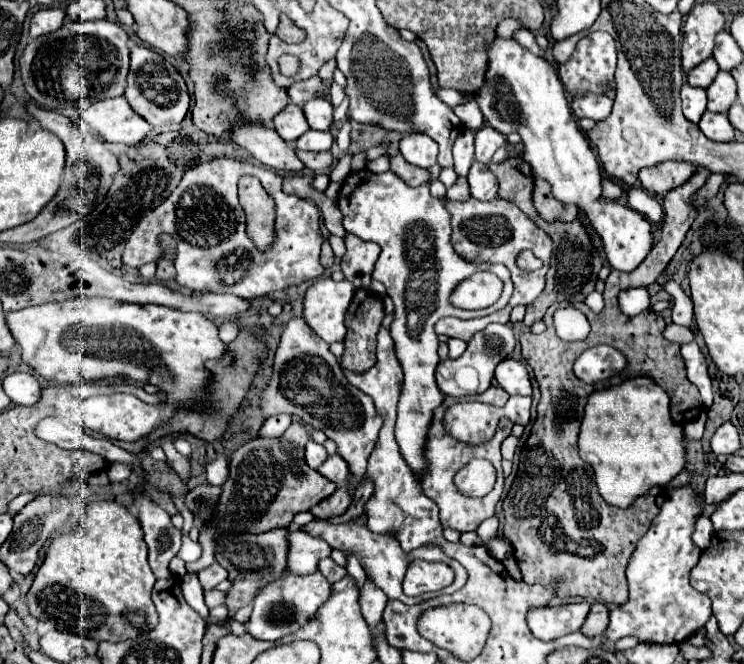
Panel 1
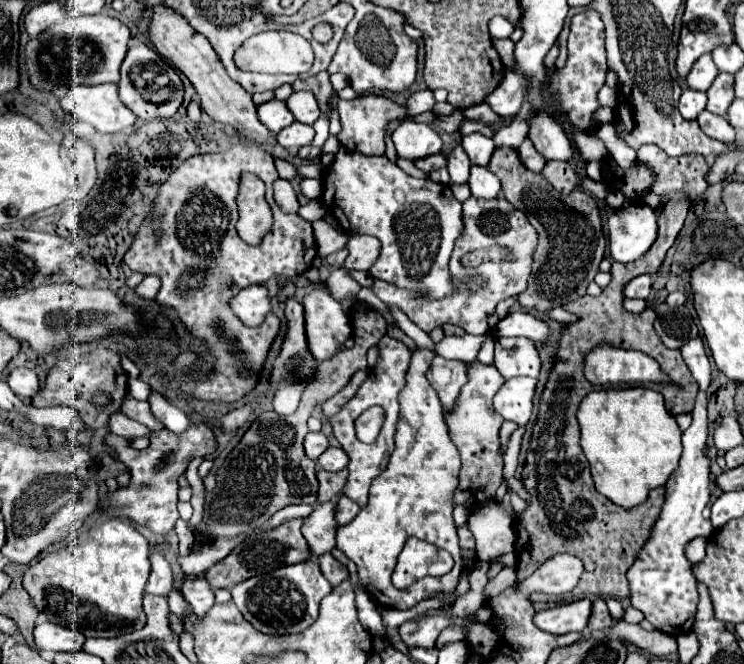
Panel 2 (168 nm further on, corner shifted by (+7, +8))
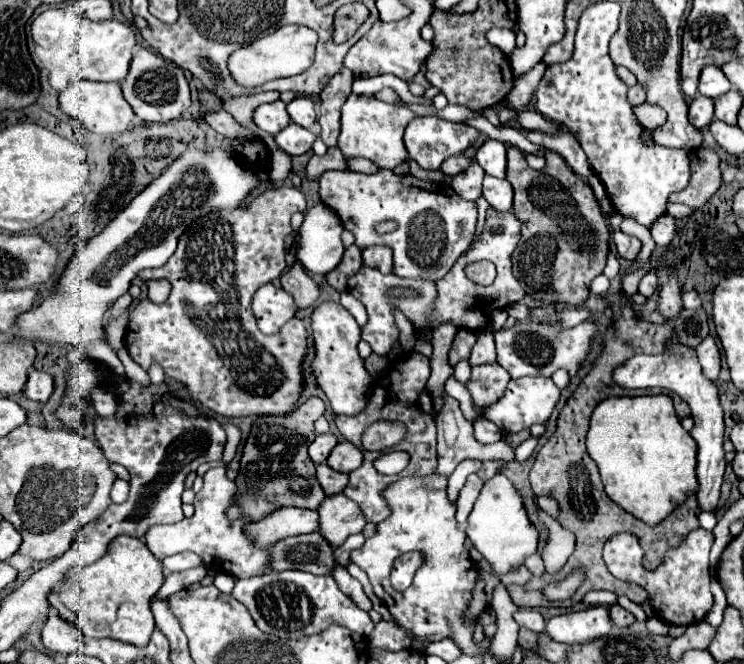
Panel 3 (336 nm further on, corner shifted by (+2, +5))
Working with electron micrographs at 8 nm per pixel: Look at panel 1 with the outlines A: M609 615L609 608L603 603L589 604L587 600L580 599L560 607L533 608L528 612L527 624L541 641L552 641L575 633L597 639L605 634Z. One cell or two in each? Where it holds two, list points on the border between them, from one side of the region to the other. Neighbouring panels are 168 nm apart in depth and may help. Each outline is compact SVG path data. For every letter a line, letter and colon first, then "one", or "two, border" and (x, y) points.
A: two, border (591, 604), (587, 617), (579, 628), (580, 632)

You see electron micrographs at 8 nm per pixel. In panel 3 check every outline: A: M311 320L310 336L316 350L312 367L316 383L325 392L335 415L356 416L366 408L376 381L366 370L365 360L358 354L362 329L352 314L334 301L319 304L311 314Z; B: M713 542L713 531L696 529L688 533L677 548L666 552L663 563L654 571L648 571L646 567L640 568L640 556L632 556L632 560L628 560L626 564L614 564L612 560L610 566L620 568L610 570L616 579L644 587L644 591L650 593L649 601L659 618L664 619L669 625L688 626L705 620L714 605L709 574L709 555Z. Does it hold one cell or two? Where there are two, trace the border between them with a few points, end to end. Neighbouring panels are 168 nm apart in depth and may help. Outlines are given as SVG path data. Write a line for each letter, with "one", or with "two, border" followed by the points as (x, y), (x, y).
A: one
B: one

